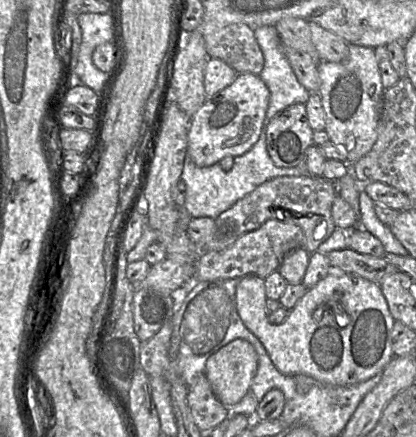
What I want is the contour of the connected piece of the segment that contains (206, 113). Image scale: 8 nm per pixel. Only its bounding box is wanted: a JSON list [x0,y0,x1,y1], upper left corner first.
[187,73,270,167]

